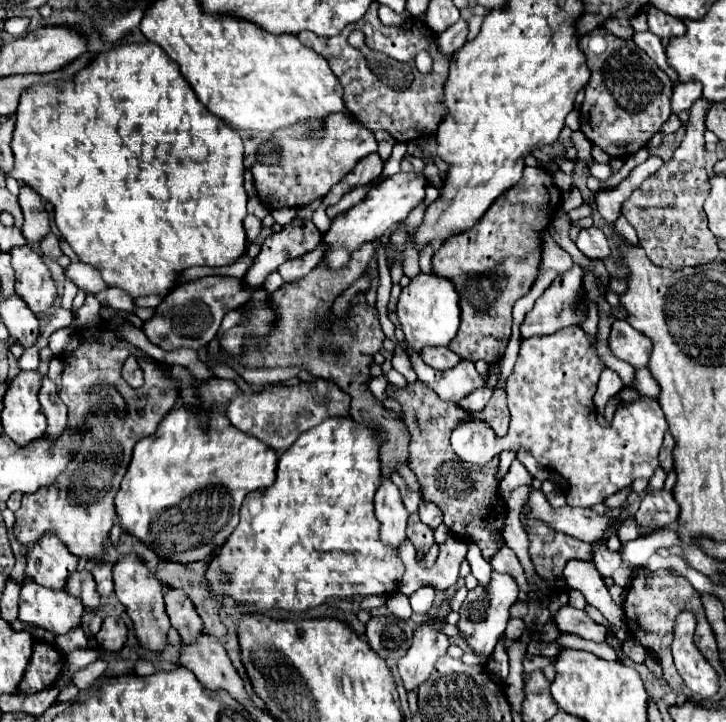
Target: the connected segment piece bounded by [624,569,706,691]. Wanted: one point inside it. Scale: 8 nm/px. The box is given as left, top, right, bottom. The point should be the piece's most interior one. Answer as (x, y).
(652, 601)

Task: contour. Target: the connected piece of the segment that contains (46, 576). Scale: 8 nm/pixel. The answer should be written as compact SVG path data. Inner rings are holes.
M44 535L26 555L26 577L48 589L64 589L76 567L78 557L56 535Z

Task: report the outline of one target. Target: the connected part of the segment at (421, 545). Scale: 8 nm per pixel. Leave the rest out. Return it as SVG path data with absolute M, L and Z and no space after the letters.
M412 513L408 517L408 529L406 529L406 535L408 539L414 543L416 551L428 551L434 543L434 537L432 537L432 529L428 529L428 525L424 525L418 517L418 513Z

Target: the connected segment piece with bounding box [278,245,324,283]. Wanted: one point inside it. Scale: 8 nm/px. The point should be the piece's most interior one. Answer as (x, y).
(294, 269)

